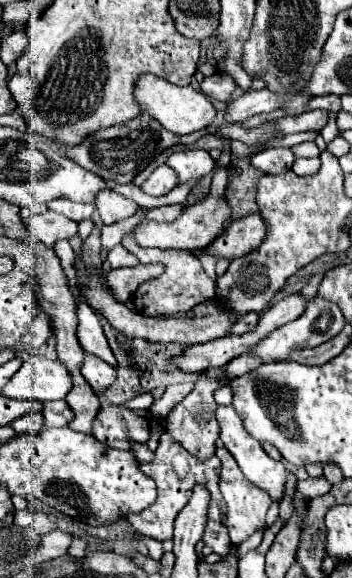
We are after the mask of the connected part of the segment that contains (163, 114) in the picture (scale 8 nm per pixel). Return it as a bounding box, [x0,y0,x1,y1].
[135,76,217,134]

